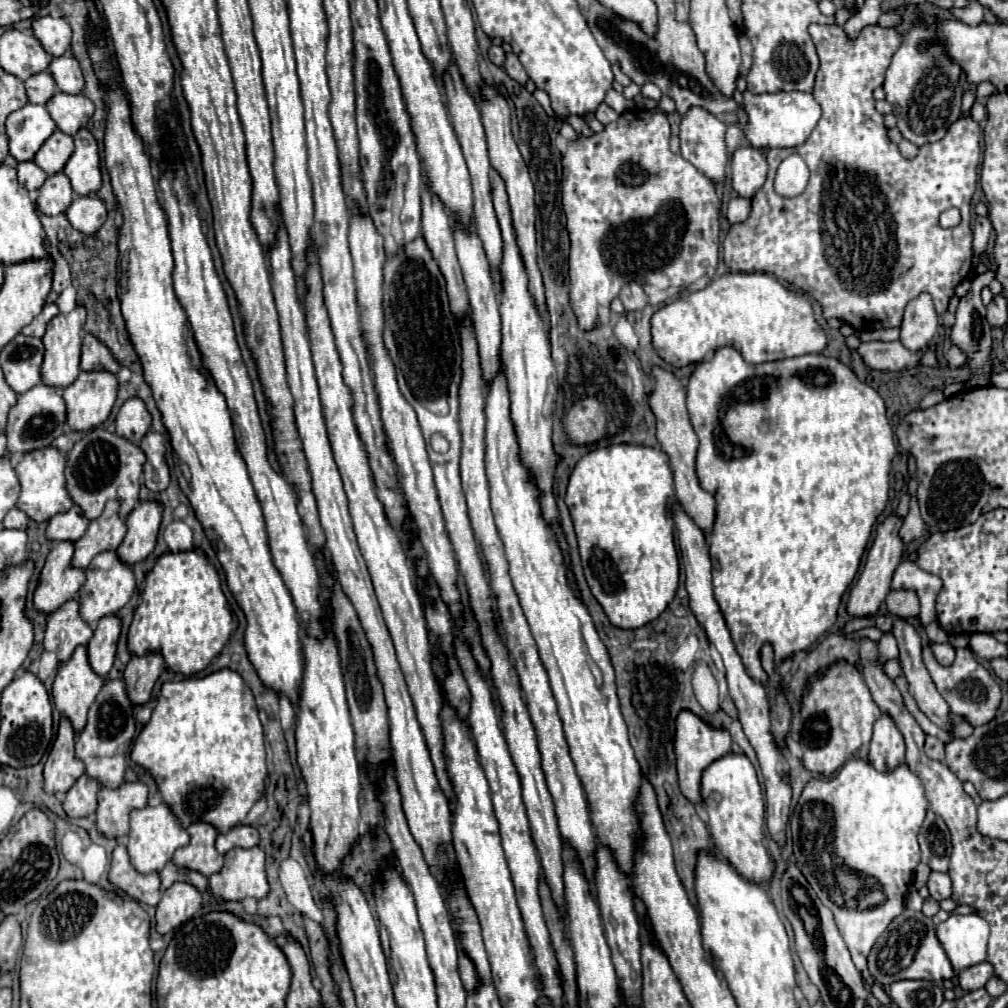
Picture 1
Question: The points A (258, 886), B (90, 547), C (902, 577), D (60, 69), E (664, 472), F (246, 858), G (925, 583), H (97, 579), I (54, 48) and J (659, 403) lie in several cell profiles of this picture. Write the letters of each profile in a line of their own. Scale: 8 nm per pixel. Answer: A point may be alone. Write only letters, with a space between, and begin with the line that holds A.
A F
B
C G
D
E
H
I
J

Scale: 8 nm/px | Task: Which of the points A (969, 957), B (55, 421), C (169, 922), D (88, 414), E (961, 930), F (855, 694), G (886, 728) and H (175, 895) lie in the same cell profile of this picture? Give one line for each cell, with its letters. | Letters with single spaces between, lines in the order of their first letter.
A E
B
C H
D
F
G

